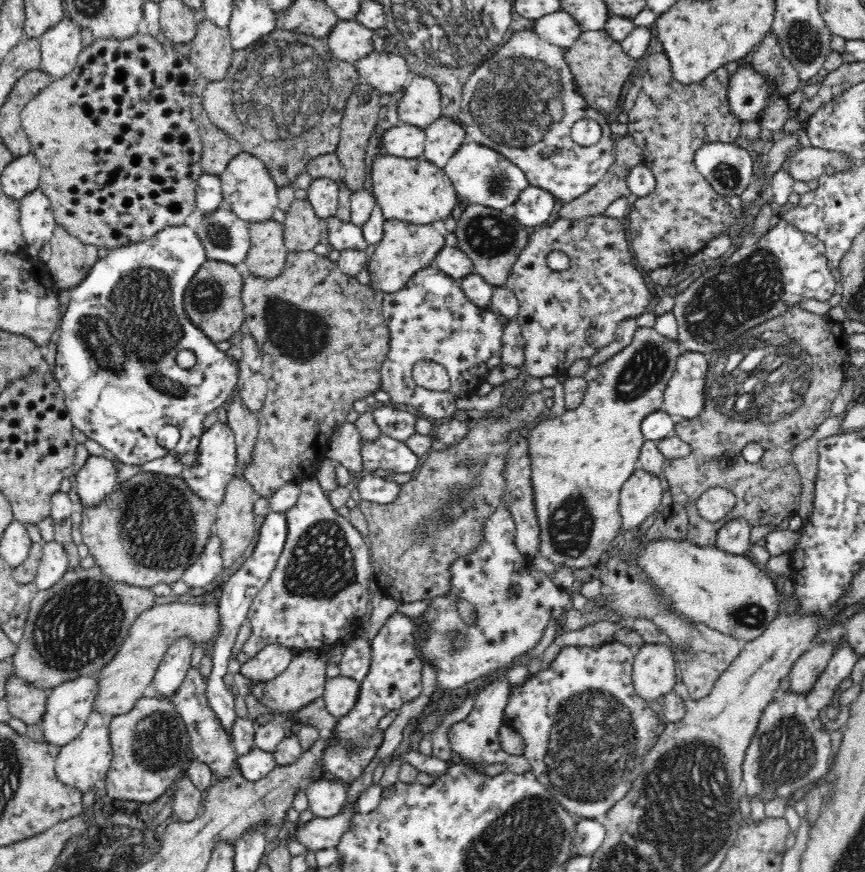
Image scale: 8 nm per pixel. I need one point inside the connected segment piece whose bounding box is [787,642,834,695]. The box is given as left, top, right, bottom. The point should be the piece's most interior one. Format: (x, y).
(808, 667)

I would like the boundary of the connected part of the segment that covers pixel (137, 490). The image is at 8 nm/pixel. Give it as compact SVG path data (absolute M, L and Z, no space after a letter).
M140 471L131 478L116 483L100 502L84 505L81 512L79 530L83 542L94 558L94 565L110 581L149 588L166 582L172 584L182 578L182 574L192 566L204 552L209 532L214 526L213 518L204 507L204 501L188 486L182 476L173 477L154 472Z

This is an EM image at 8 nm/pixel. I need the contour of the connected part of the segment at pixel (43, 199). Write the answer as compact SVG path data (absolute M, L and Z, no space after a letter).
M38 187L19 201L19 223L25 242L29 245L31 258L36 259L39 248L49 242L55 222L51 202L44 191Z

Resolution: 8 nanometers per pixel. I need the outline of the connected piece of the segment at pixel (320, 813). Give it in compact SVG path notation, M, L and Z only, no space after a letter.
M322 777L304 787L308 800L307 809L314 817L332 818L341 812L346 800L347 784L340 780Z

